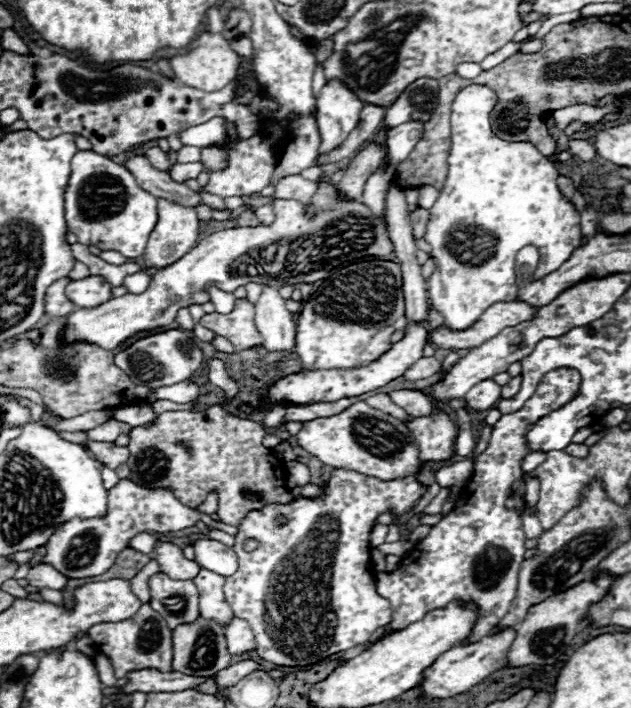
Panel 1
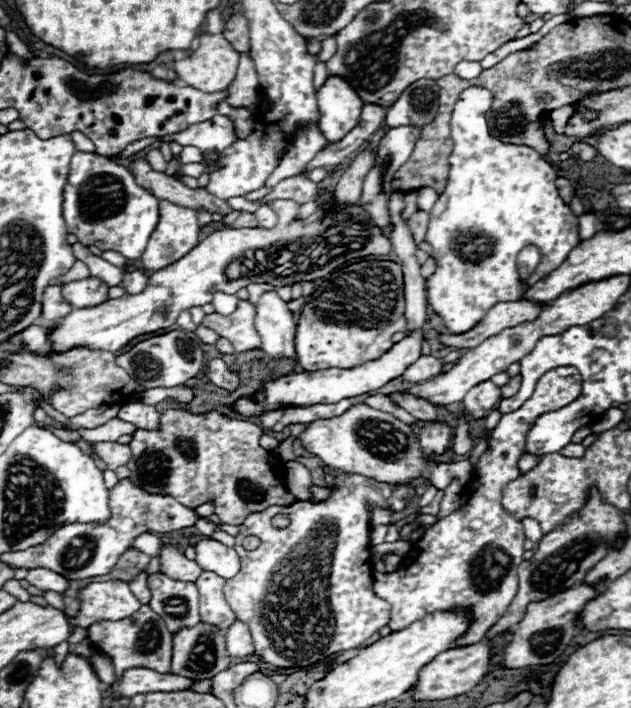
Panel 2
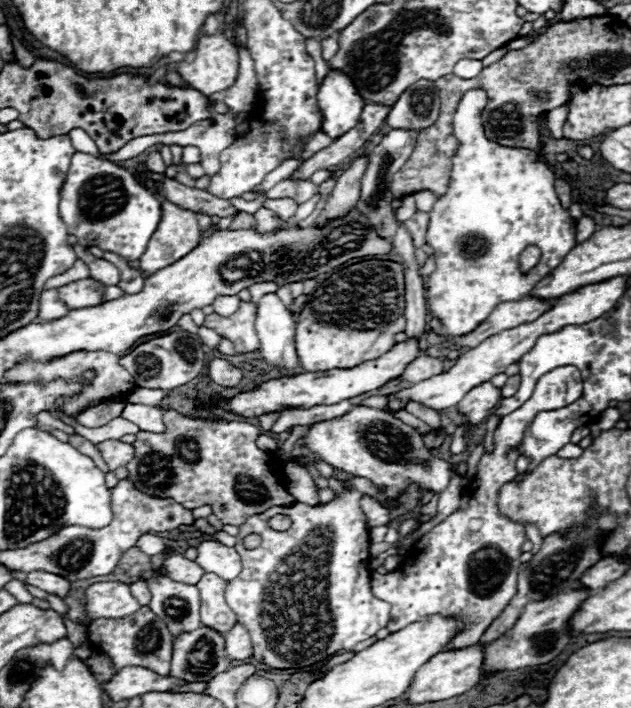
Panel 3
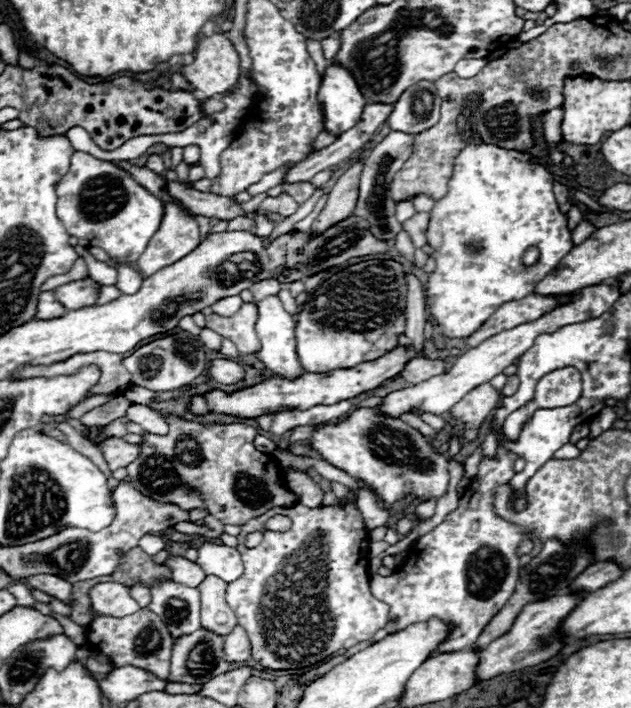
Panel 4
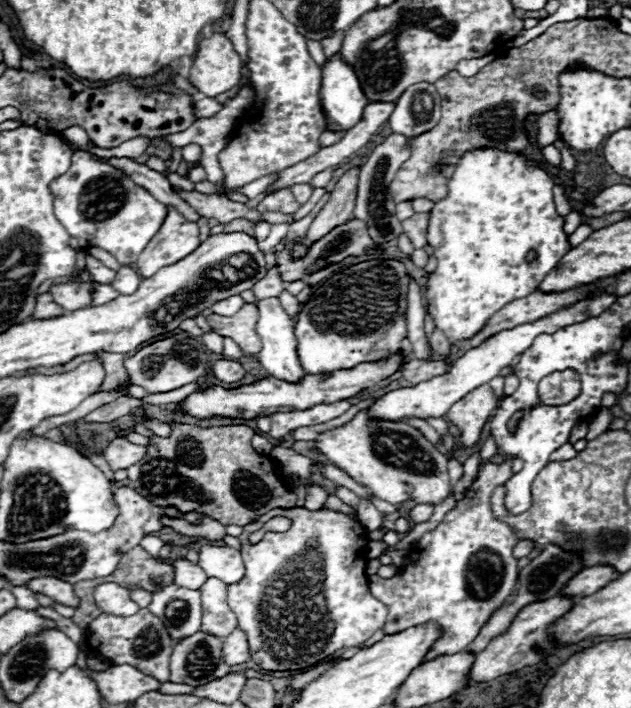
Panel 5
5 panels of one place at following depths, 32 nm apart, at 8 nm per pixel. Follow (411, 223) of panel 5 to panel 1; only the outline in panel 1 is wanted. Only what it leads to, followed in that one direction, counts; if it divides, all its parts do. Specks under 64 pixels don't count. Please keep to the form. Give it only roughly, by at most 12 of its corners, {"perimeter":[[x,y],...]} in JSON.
{"perimeter":[[414,210],[410,216],[412,234],[416,240],[424,238],[428,212]]}

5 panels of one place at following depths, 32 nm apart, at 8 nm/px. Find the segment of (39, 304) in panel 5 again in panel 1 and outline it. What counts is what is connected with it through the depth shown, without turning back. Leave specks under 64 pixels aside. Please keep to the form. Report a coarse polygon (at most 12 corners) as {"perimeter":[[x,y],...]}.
{"perimeter":[[68,280],[48,286],[46,318],[68,316],[74,306],[64,294]]}

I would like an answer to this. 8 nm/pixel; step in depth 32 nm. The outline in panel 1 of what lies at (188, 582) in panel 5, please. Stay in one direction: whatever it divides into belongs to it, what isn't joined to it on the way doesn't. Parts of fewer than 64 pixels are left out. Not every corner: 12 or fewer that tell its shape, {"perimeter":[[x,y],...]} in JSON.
{"perimeter":[[158,542],[152,556],[172,580],[194,580],[200,566],[182,550]]}

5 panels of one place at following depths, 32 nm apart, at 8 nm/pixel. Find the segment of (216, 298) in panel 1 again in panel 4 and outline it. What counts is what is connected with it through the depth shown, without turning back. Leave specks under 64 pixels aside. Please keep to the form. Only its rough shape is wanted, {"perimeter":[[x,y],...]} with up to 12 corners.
{"perimeter":[[222,298],[212,306],[220,316],[232,316],[240,310],[242,298]]}

